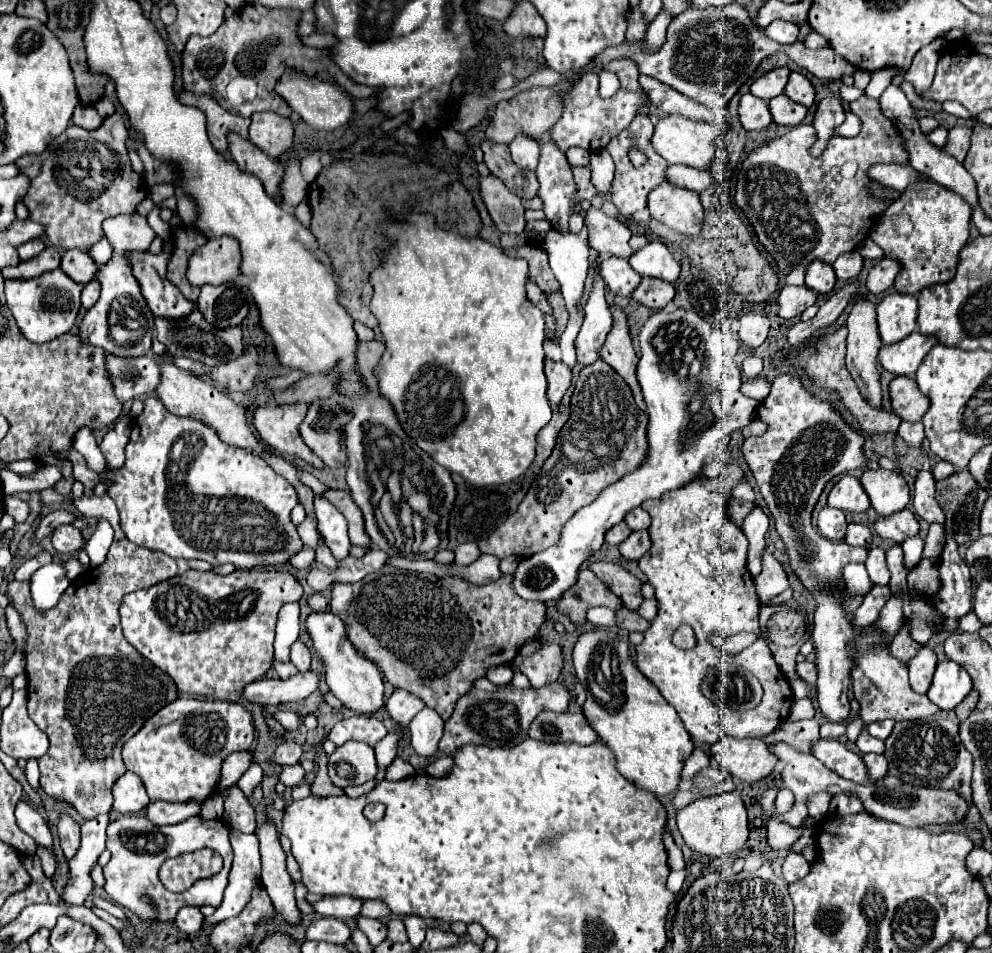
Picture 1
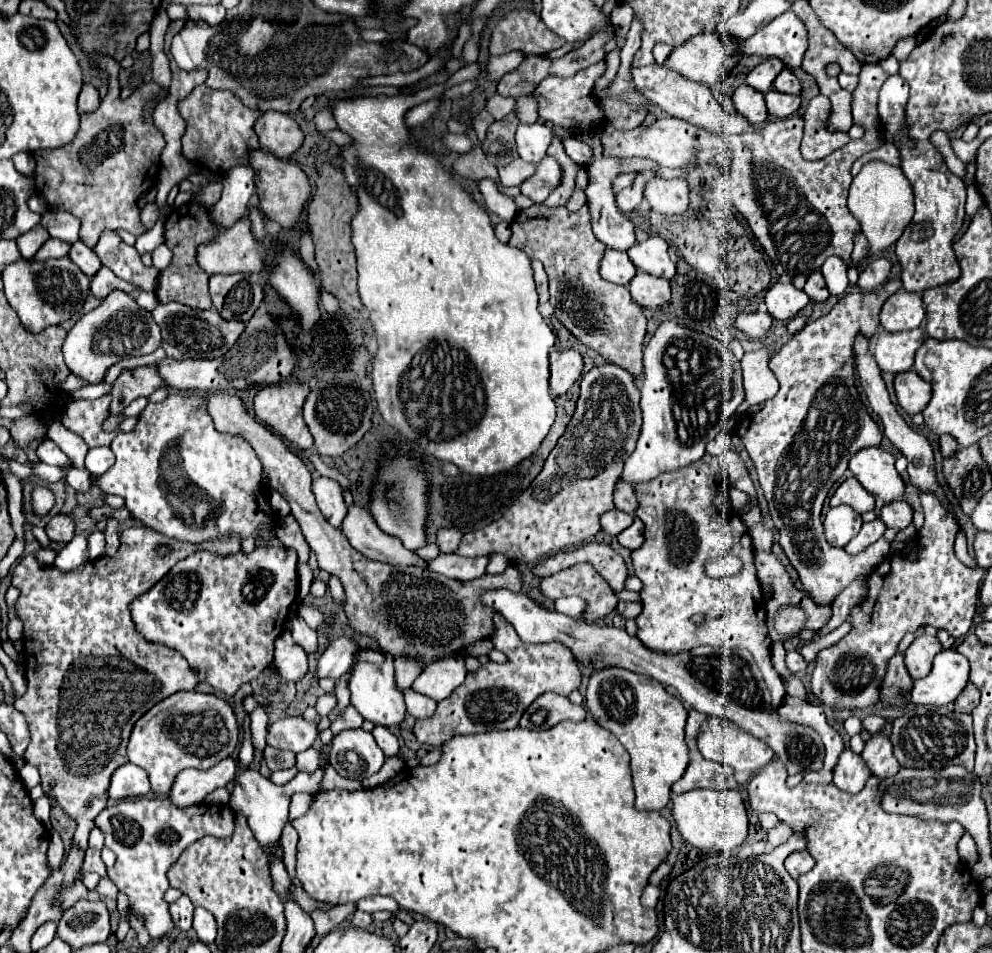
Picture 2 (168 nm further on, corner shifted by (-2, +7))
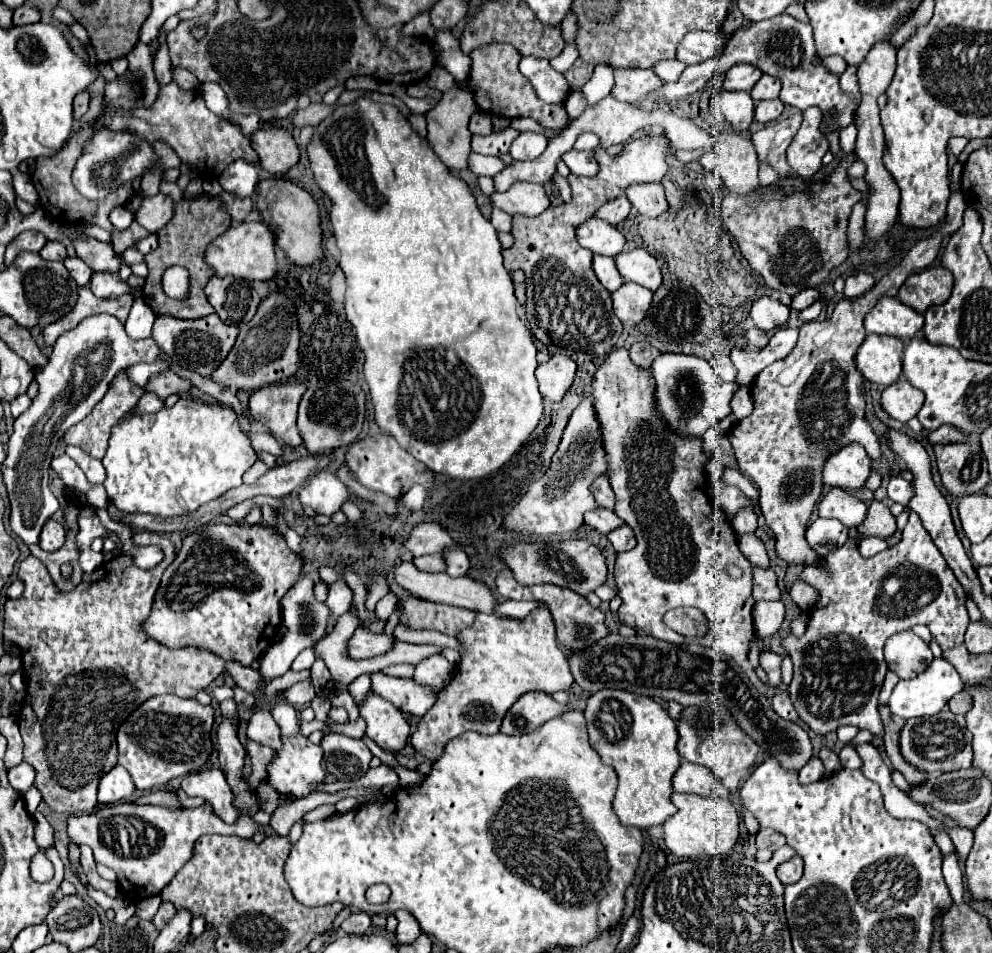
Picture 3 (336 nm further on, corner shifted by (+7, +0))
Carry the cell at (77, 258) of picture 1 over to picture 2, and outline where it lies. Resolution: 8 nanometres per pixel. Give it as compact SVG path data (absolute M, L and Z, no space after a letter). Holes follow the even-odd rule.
M76 241L76 243L72 245L68 257L70 257L88 277L94 277L94 275L98 273L98 269L102 267L98 255L96 255L90 247L86 247L82 241Z

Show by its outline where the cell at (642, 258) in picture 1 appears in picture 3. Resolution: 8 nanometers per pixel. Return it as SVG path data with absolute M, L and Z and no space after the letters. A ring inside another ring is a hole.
M645 248L621 252L615 256L615 262L617 262L617 270L625 280L651 288L653 292L661 286L661 270L657 266L657 260Z

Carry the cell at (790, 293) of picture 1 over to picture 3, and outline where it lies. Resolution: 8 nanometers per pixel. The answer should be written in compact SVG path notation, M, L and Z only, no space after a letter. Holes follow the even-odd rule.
M761 296L751 306L751 318L761 330L775 330L787 322L789 306L771 296Z

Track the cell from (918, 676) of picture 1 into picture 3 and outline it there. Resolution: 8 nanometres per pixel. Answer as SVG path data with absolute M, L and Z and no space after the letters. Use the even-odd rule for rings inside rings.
M911 630L891 636L885 644L885 660L891 672L899 678L913 678L921 674L933 660L929 646Z

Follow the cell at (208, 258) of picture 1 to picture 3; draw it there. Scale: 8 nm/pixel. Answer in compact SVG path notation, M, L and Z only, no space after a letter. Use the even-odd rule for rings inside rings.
M243 222L231 226L219 238L215 238L205 250L205 262L213 268L215 276L233 276L243 280L269 280L277 272L275 250L273 250L273 232L261 222Z

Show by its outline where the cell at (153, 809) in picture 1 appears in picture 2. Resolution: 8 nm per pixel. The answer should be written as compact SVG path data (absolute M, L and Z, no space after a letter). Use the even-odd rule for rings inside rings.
M222 759L222 763L214 765L208 771L200 769L184 769L170 791L170 799L176 807L190 807L204 801L208 793L212 793L218 787L226 787L236 775L236 761L234 759Z

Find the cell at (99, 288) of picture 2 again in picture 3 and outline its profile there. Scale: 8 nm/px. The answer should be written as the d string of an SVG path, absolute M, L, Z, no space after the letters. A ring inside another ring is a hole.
M93 274L91 282L89 282L89 288L91 292L97 296L97 298L119 298L123 294L131 294L135 296L135 290L129 286L129 282L123 282L117 276L109 276L109 274Z

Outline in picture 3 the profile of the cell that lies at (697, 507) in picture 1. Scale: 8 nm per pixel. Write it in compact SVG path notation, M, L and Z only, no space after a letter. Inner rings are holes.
M619 348L619 350L613 350L605 362L599 366L599 370L595 372L593 376L593 404L597 408L597 416L601 420L601 434L605 436L605 450L609 452L609 482L613 486L613 492L617 496L617 502L615 502L615 514L619 518L623 518L623 522L627 526L633 528L635 532L635 538L637 538L637 546L629 552L621 552L617 554L617 560L615 560L615 582L617 582L617 588L619 588L619 596L623 600L621 608L617 610L619 614L619 620L627 626L631 626L637 634L649 634L657 640L663 640L663 642L671 642L671 644L701 644L701 646L707 646L707 648L715 648L717 644L721 644L721 652L725 652L727 656L735 658L737 664L741 664L743 672L749 676L749 680L755 684L755 688L761 692L761 694L767 694L767 686L763 686L763 682L757 678L755 674L755 668L751 666L749 662L749 644L755 636L755 626L753 626L753 596L751 596L751 586L753 586L753 566L749 564L749 560L743 556L743 552L737 548L737 536L735 536L735 530L729 522L729 518L725 516L723 510L717 508L715 512L715 506L713 506L713 500L709 498L707 490L709 490L709 482L707 482L707 474L705 474L705 462L709 460L709 456L701 450L701 440L677 440L677 436L673 436L673 432L665 432L665 428L661 428L661 420L657 420L657 412L653 412L653 380L649 378L649 370L645 368L639 368L631 362L629 354L625 348ZM681 606L693 606L693 608L699 608L701 612L705 612L707 620L709 620L709 634L703 636L703 638L685 638L677 632L673 632L671 628L667 628L663 624L663 616L665 612L673 610L673 608L681 608Z

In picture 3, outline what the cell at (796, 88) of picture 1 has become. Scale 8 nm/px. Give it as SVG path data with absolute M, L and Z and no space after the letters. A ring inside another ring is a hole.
M763 74L761 80L751 88L751 98L755 102L771 100L771 98L779 98L779 92L781 92L781 82L769 74Z

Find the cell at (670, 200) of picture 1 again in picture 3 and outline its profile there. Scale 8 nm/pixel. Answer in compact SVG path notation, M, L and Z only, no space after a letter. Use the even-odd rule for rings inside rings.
M633 184L627 188L625 196L639 214L649 218L657 218L669 208L665 188L661 184Z

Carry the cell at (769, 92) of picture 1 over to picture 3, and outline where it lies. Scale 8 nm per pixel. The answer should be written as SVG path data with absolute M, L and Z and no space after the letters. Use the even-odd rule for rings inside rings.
M735 64L723 82L723 90L751 90L757 80L763 76L763 72L757 66L751 64Z

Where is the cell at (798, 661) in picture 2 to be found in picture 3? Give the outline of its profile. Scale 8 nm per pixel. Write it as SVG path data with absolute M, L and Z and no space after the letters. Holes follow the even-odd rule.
M767 650L767 652L763 652L763 656L761 656L761 668L767 672L767 676L769 676L769 682L771 682L771 686L781 686L781 656L779 654L775 654L775 652L771 652L771 650Z

